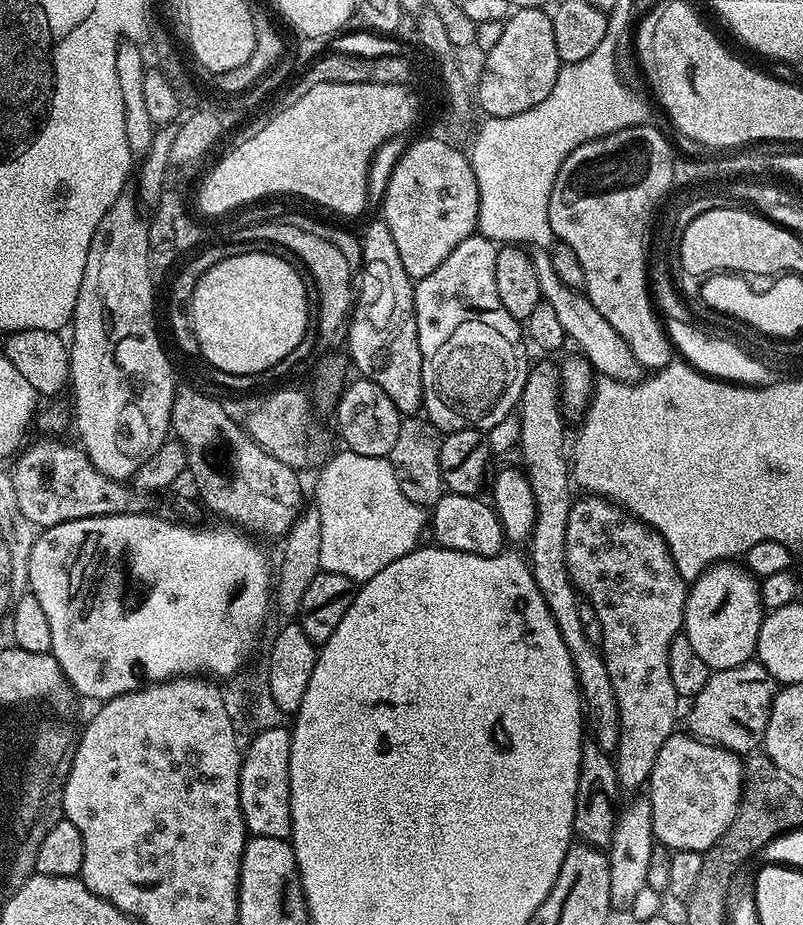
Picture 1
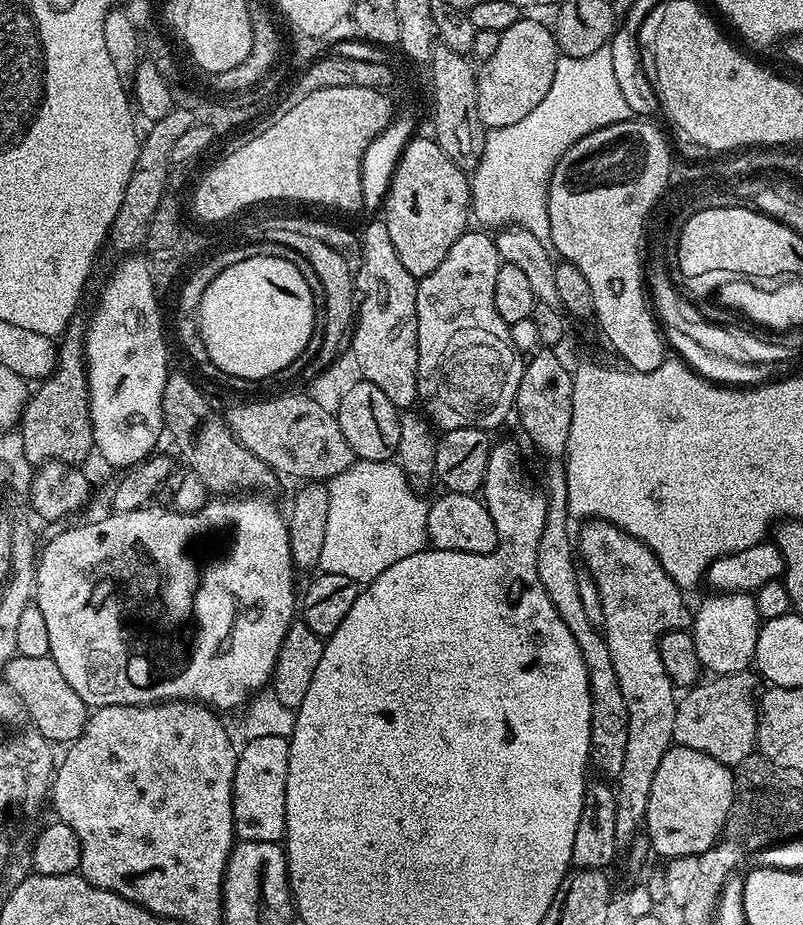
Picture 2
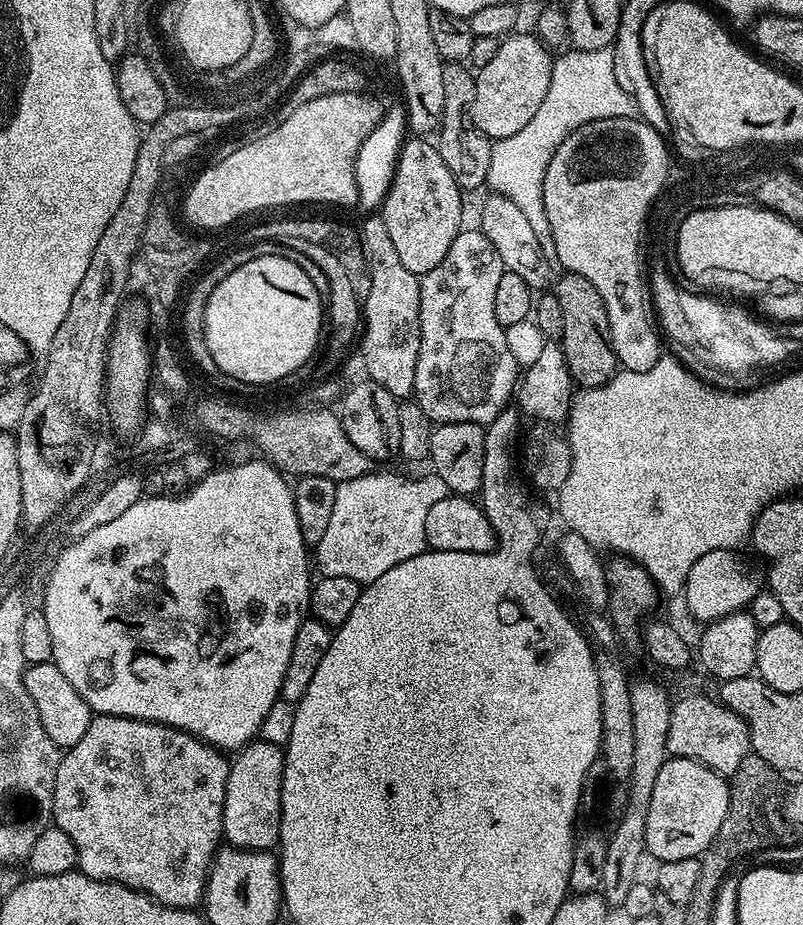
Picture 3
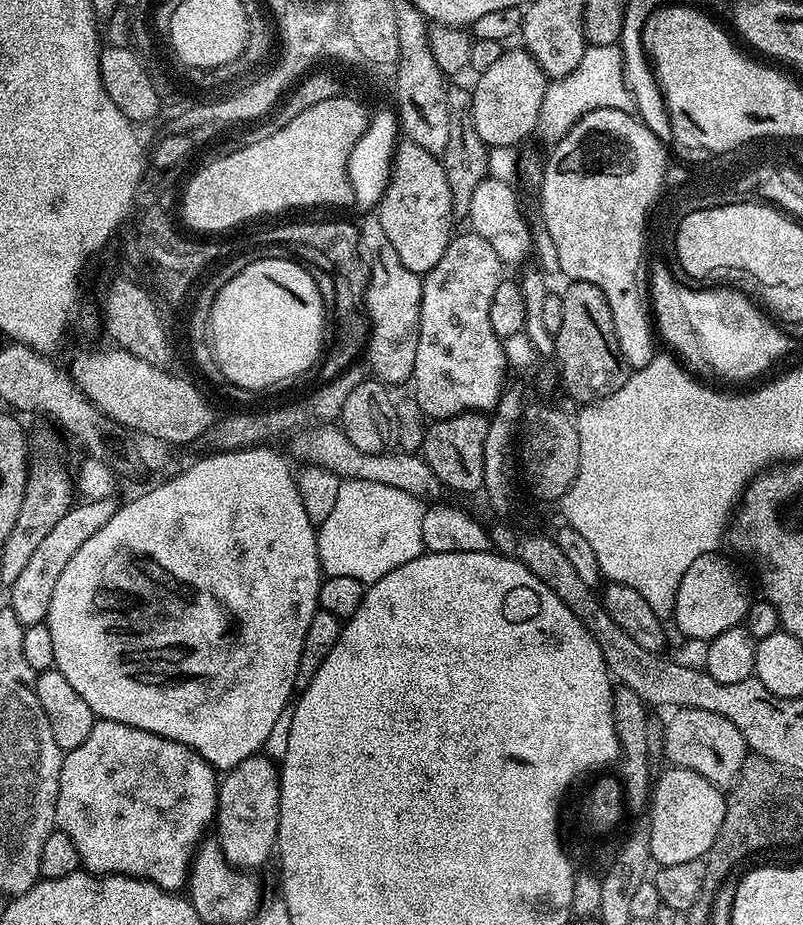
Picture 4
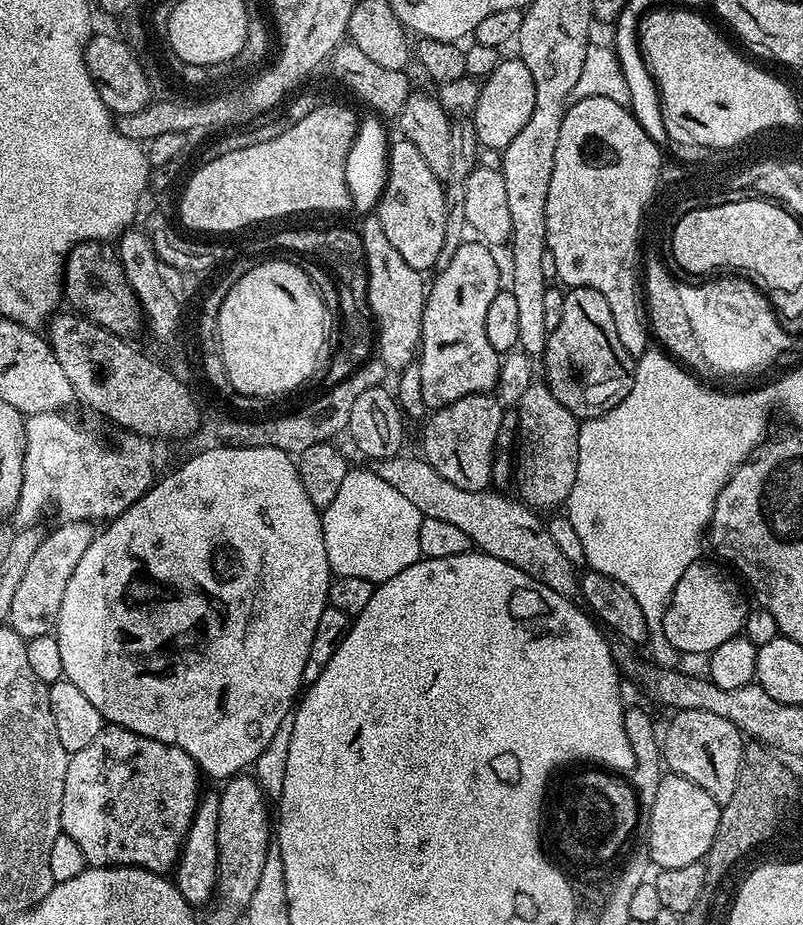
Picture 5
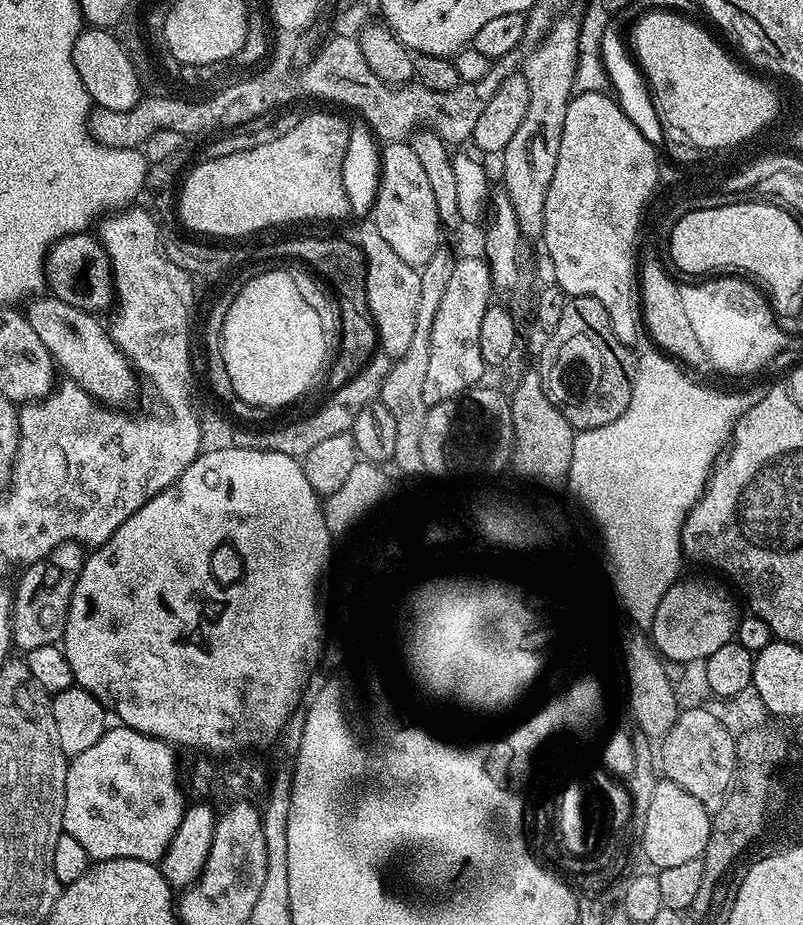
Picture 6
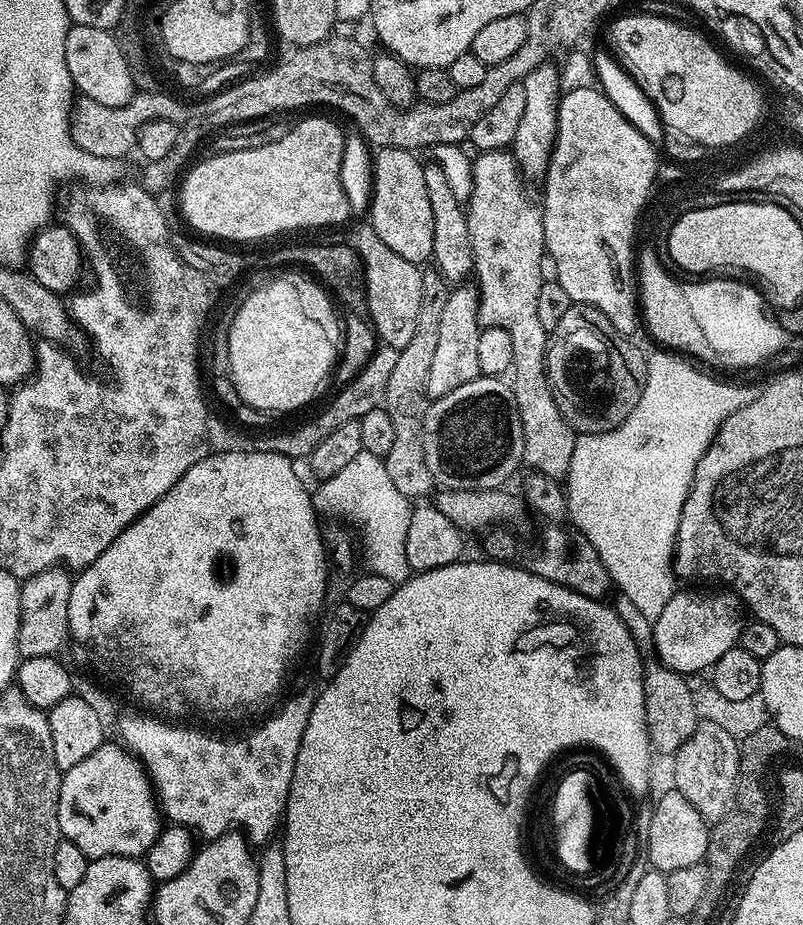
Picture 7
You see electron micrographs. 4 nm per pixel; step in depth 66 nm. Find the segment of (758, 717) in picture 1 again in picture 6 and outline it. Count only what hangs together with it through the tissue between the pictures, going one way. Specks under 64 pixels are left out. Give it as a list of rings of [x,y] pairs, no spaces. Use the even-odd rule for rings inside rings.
[[[707,707],[686,709],[662,739],[658,760],[667,779],[694,794],[714,814],[728,801],[736,778],[736,736]]]

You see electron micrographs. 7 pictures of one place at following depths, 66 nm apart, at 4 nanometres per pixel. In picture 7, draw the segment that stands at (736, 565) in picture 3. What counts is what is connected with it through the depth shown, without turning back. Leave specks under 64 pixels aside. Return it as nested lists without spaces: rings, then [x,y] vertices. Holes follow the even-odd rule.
[[[673,591],[670,602],[666,602],[666,610],[662,610],[660,617],[654,621],[652,644],[660,655],[657,656],[659,663],[681,674],[711,669],[726,650],[740,643],[740,632],[745,625],[745,621],[740,620],[741,605],[737,597],[727,591],[680,591]]]

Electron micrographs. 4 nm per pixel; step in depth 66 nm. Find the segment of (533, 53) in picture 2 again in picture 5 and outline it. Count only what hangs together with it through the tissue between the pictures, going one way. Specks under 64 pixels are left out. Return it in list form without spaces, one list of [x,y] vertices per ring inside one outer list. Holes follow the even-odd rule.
[[[512,58],[512,60],[501,59],[500,65],[489,76],[483,77],[476,109],[470,113],[470,119],[476,131],[477,145],[481,149],[496,148],[496,150],[502,150],[506,146],[510,146],[510,142],[514,142],[516,135],[522,134],[522,126],[526,126],[526,122],[530,122],[530,114],[533,110],[534,80],[530,78],[530,70],[526,70],[526,66],[518,58]]]

